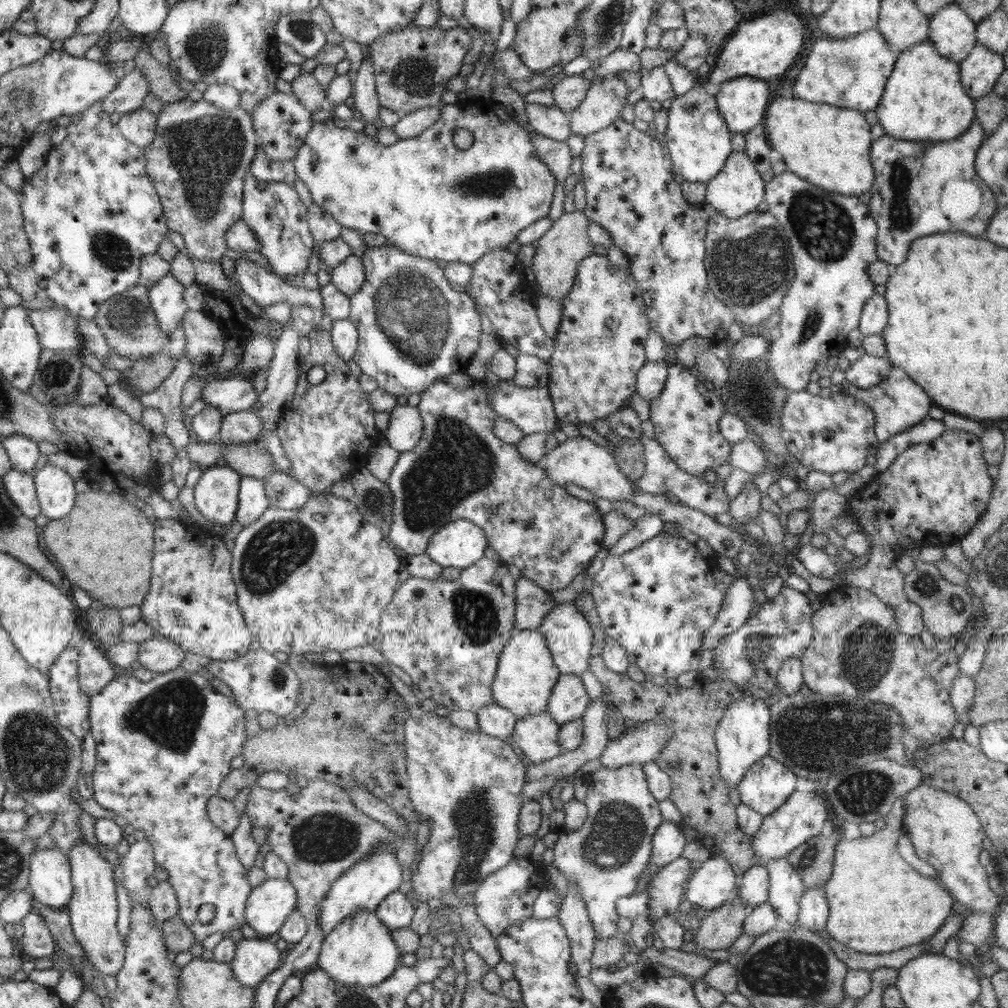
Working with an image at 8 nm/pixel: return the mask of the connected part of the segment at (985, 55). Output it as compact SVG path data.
M976 44L959 62L960 80L966 94L978 99L993 90L997 78L1004 72L1003 55Z

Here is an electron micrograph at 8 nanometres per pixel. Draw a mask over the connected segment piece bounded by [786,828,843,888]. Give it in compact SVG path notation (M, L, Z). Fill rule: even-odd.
M834 829L831 835L824 837L819 834L809 838L804 844L795 848L786 856L790 864L799 872L805 888L811 886L825 886L827 880L831 877L833 866L835 864L835 846L838 841L843 839L842 829Z

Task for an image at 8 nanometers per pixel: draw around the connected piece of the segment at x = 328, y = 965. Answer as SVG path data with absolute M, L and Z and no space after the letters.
M361 910L345 918L325 936L316 967L324 970L327 976L342 986L374 986L395 972L398 957L399 948L392 939L392 930L386 927L375 912Z

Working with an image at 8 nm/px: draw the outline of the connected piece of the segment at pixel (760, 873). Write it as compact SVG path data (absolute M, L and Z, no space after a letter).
M764 864L751 866L738 882L736 895L749 904L756 907L768 900L769 897L769 872Z

